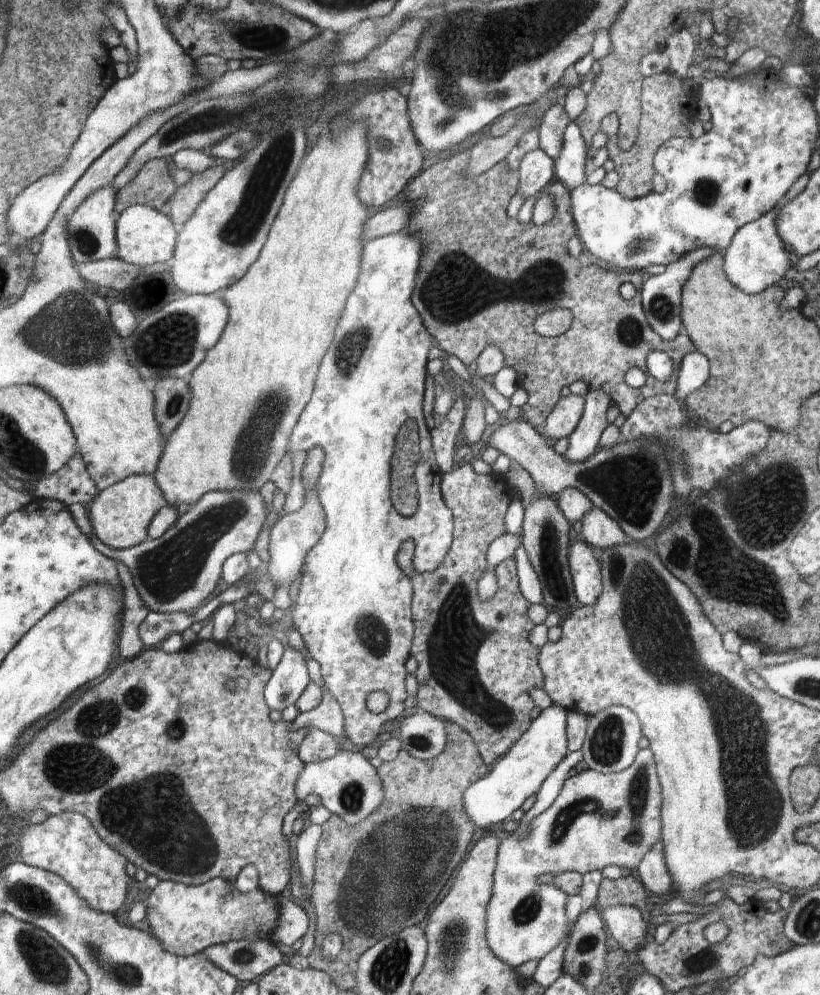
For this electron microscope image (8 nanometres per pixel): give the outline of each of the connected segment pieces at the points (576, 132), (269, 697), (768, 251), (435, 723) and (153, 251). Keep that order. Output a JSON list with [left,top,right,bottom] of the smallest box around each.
[[554,121,591,190],[265,642,311,714],[723,205,790,295],[400,710,448,760],[119,205,177,267]]

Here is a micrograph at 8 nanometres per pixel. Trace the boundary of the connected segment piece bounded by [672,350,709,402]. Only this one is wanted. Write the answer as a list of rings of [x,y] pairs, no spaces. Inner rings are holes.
[[[695,352],[686,354],[679,369],[677,388],[672,395],[676,400],[686,399],[696,390],[704,387],[709,378],[709,361],[700,353]]]

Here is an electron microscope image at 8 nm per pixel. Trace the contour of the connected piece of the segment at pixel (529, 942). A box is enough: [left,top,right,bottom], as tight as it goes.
[486,748,662,968]

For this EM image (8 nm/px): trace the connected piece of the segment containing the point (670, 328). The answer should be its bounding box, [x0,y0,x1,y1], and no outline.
[641,247,716,340]

